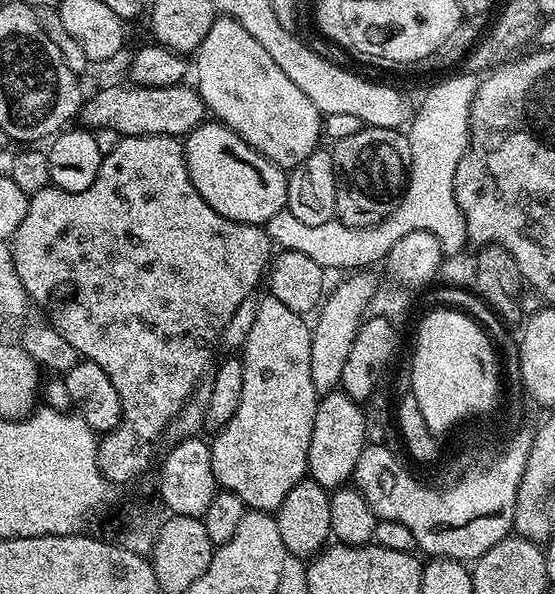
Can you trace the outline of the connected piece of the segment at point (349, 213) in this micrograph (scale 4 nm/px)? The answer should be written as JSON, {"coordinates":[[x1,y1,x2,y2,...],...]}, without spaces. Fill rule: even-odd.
{"coordinates":[[362,126,361,131,332,144,337,170,337,214,343,225,370,227,383,221,401,204,409,183,409,136,395,127]]}

